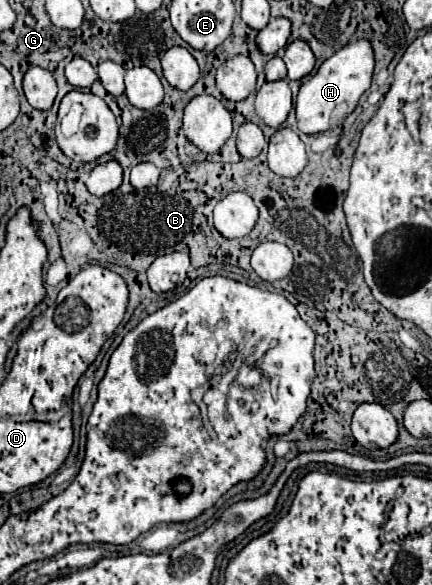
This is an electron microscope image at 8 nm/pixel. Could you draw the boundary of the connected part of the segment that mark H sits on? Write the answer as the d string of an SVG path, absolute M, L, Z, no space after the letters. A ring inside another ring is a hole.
M359 40L355 44L347 44L331 58L327 58L319 70L307 78L297 94L295 112L297 112L297 126L305 134L319 134L331 128L337 128L357 106L361 94L371 86L373 76L373 48L367 40Z

